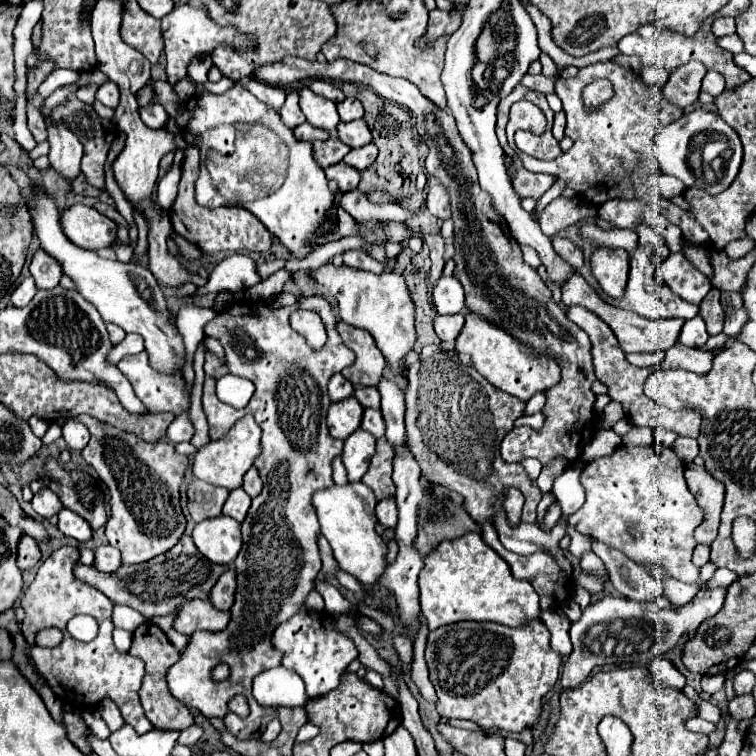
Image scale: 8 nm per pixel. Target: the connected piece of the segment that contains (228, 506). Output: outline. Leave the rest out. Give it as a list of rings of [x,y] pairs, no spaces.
[[[235,488],[235,490],[231,490],[231,494],[223,506],[223,514],[235,518],[237,522],[243,522],[249,506],[251,506],[251,498],[247,494],[243,494],[243,488]]]

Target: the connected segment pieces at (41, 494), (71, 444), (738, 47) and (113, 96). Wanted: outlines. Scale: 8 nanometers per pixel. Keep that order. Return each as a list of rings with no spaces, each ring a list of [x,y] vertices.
[[[47,488],[39,490],[39,492],[33,496],[31,504],[33,504],[33,510],[35,510],[37,514],[41,514],[43,518],[51,518],[51,516],[59,514],[59,510],[63,508],[63,504],[59,502],[59,498],[57,498],[51,490],[47,490]]]
[[[65,422],[61,426],[63,430],[63,440],[67,442],[69,450],[83,450],[89,442],[89,438],[85,438],[85,426],[81,422]]]
[[[737,34],[723,36],[723,38],[715,38],[715,40],[717,40],[717,44],[719,44],[723,50],[727,50],[727,52],[731,52],[731,54],[739,54],[739,52],[743,52],[743,42],[739,40]]]
[[[105,82],[99,86],[95,98],[105,106],[117,106],[119,104],[119,88],[113,82]]]

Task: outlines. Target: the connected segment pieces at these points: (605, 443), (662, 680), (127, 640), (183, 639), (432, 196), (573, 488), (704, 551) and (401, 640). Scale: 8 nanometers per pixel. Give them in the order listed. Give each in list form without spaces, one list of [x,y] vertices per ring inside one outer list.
[[[601,430],[591,442],[587,442],[587,446],[583,448],[583,460],[591,462],[593,458],[601,458],[601,456],[609,456],[617,446],[621,444],[621,436],[615,434],[613,430]]]
[[[655,658],[649,666],[649,680],[657,686],[667,686],[667,688],[675,688],[675,690],[683,690],[685,686],[685,678],[683,674],[665,658]]]
[[[115,628],[115,630],[113,630],[113,640],[115,640],[115,646],[117,646],[121,652],[129,652],[129,646],[131,646],[131,634],[129,634],[129,632]]]
[[[169,630],[167,632],[167,638],[169,638],[169,642],[177,648],[177,650],[185,650],[187,648],[187,644],[189,644],[189,636],[183,636],[183,634],[179,634],[177,630]]]
[[[429,182],[429,188],[427,188],[427,208],[439,220],[451,218],[449,194],[447,194],[447,190],[439,182]]]
[[[569,466],[553,484],[553,494],[561,506],[563,516],[571,516],[585,502],[583,486],[579,486],[579,474],[581,466]]]
[[[698,544],[692,556],[692,561],[696,566],[703,566],[710,560],[710,546]]]
[[[397,636],[393,640],[393,644],[395,644],[395,650],[397,650],[401,662],[411,664],[411,660],[413,660],[413,642],[407,636]]]

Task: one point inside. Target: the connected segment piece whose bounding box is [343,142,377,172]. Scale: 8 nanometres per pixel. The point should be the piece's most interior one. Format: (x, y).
(360, 158)

